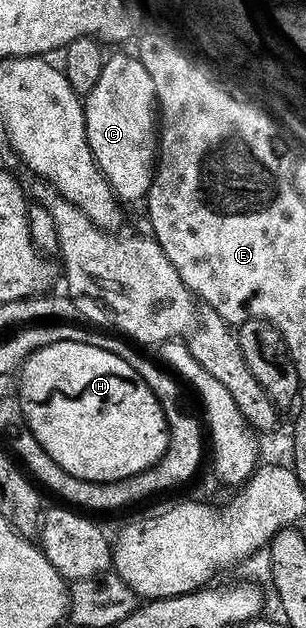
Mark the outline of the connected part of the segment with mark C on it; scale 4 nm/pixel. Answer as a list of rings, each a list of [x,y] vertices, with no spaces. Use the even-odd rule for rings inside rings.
[[[112,55],[84,104],[87,140],[103,176],[122,203],[144,203],[159,165],[159,107],[151,72],[143,68],[140,57]]]

